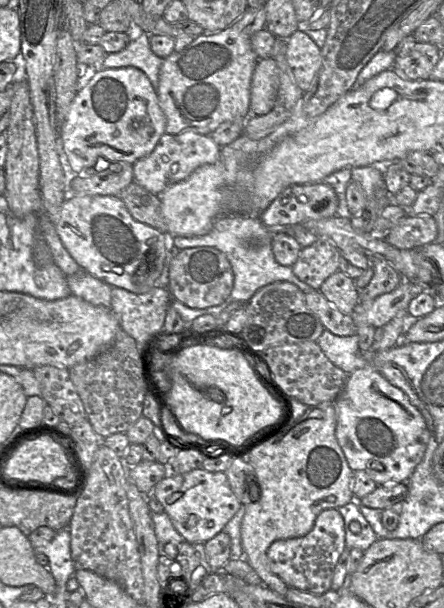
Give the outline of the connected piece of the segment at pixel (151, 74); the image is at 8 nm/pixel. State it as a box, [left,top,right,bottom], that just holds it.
[92,32,163,90]

